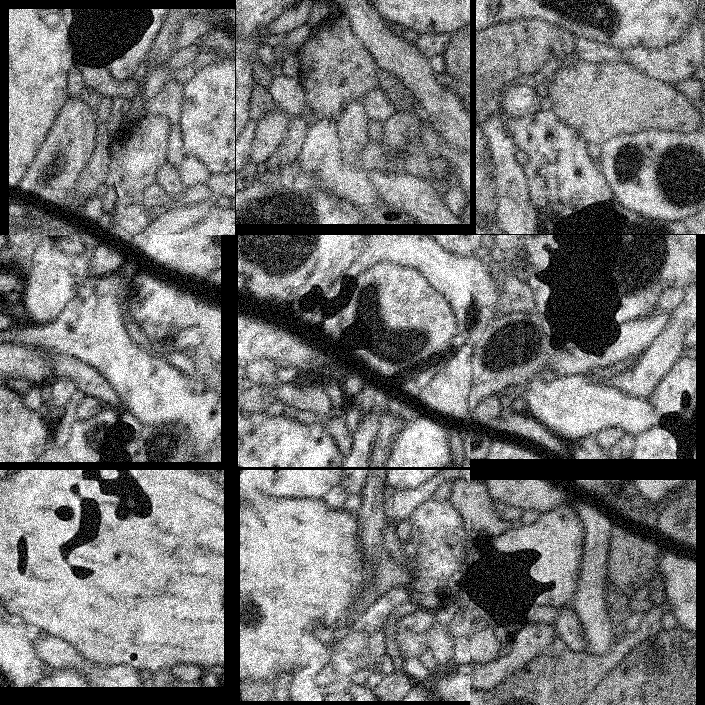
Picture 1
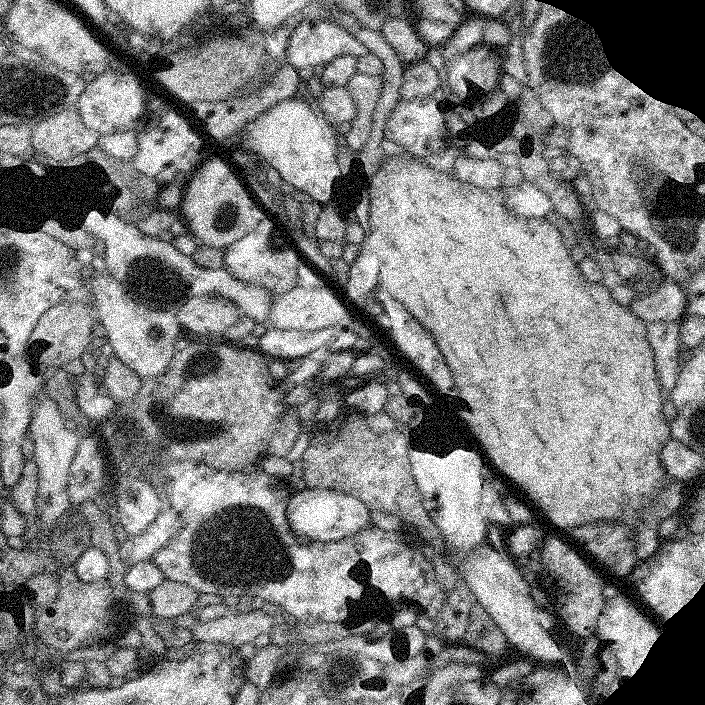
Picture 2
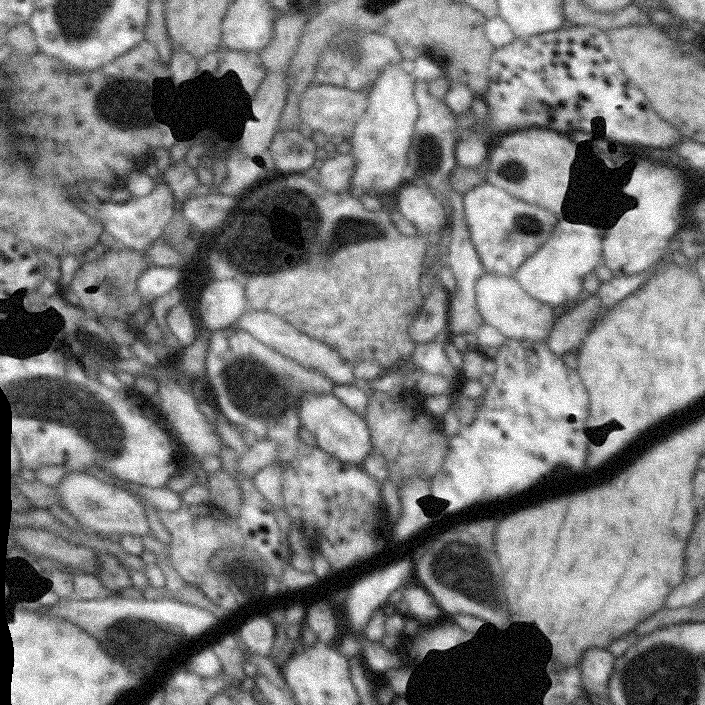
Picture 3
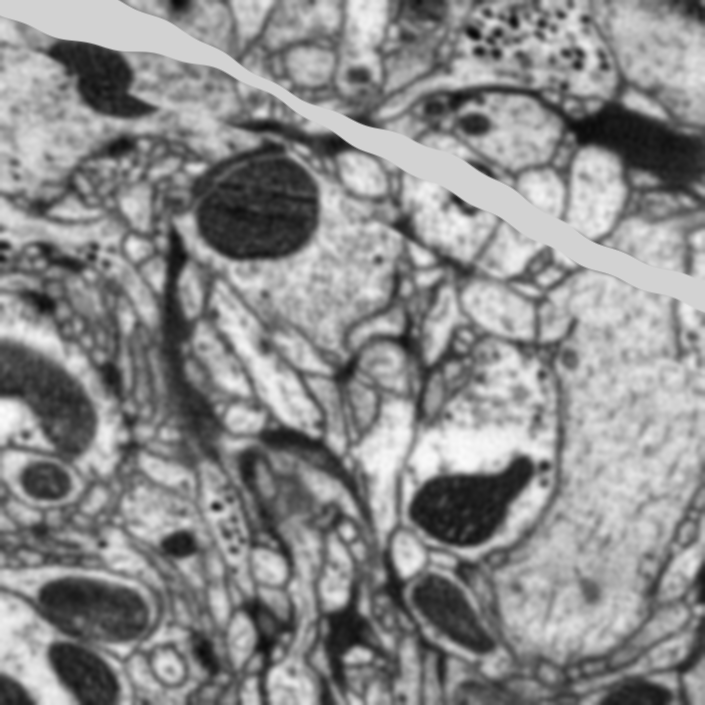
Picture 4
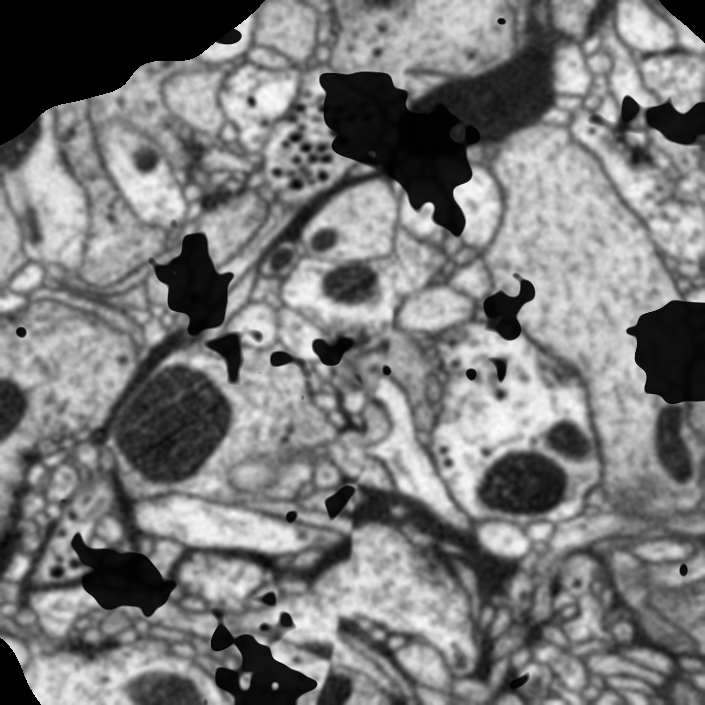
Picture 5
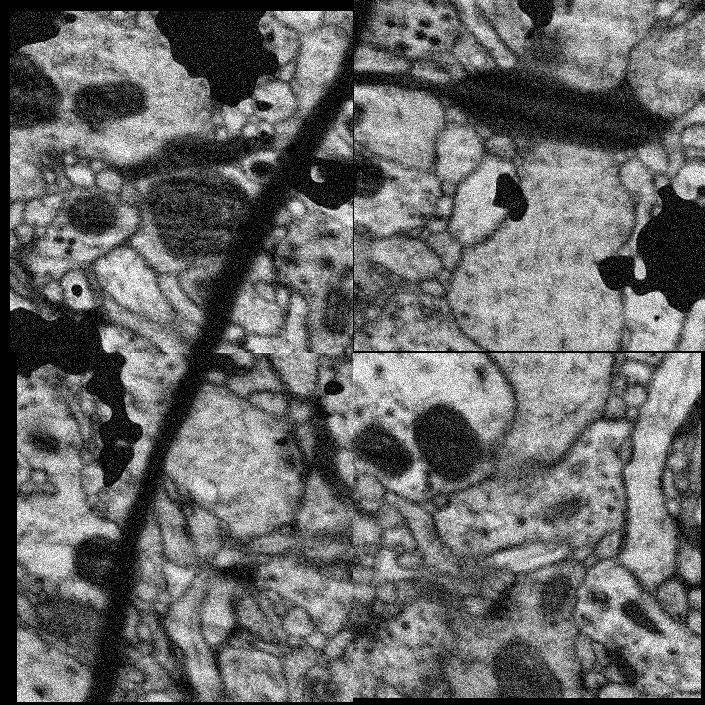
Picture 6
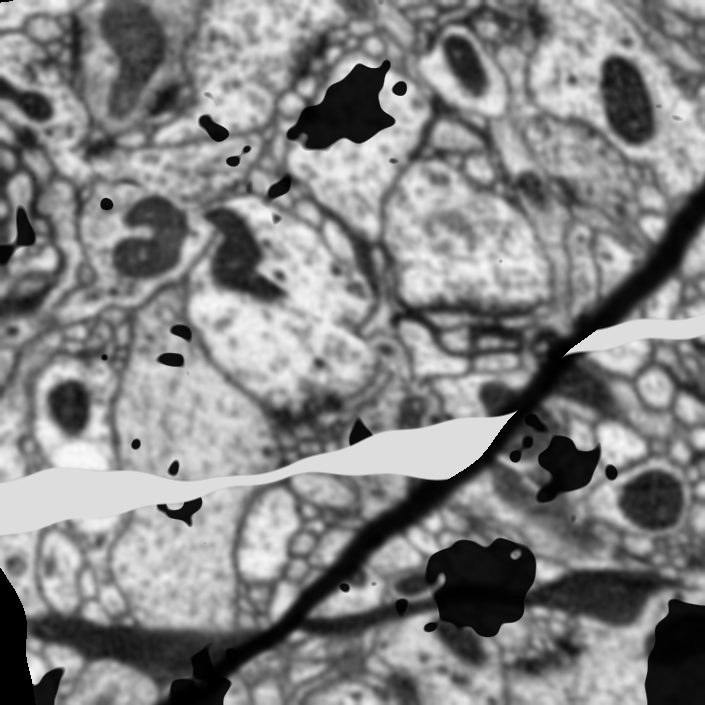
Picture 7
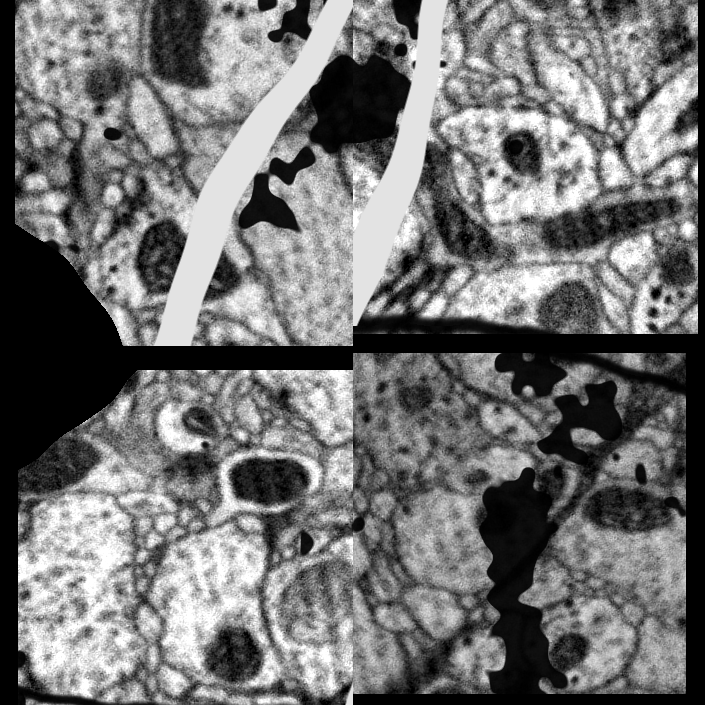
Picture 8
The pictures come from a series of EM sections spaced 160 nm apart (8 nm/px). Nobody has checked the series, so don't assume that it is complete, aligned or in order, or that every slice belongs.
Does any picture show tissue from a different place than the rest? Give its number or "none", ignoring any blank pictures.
none

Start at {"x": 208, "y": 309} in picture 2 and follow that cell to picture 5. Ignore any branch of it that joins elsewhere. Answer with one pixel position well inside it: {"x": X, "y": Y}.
{"x": 255, "y": 325}

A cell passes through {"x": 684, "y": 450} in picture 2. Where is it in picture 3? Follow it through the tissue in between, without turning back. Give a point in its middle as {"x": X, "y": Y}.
{"x": 595, "y": 667}

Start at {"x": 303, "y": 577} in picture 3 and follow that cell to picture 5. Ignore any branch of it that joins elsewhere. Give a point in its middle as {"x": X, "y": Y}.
{"x": 422, "y": 663}

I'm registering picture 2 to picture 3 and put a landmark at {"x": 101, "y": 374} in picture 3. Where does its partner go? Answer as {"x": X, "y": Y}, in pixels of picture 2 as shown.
{"x": 116, "y": 677}

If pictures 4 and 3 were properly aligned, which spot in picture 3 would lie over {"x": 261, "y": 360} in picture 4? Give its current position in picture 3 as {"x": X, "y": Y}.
{"x": 287, "y": 378}

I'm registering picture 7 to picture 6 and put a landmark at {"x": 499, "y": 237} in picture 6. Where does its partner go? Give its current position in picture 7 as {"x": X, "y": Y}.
{"x": 243, "y": 511}

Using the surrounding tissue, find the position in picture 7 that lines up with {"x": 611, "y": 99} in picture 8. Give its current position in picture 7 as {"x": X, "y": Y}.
{"x": 691, "y": 294}

